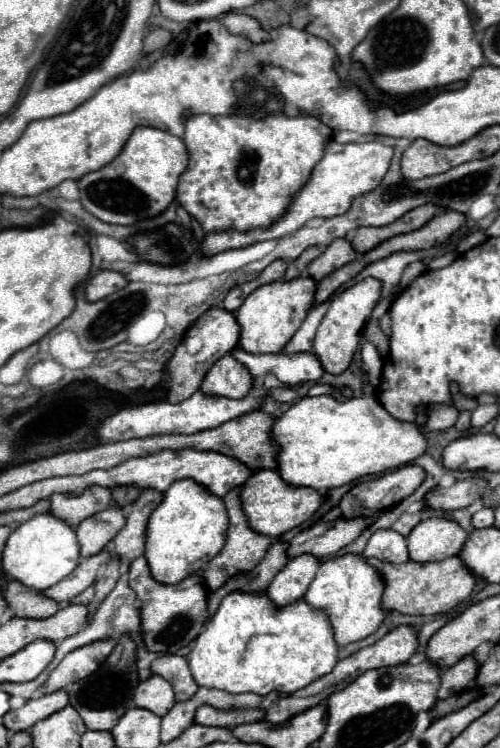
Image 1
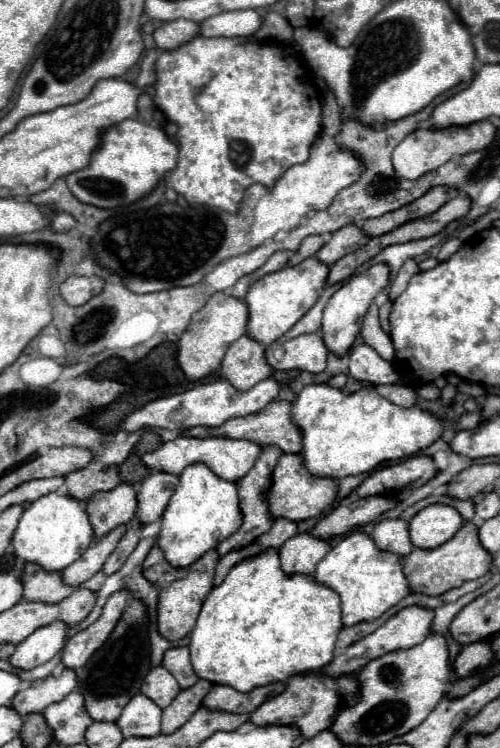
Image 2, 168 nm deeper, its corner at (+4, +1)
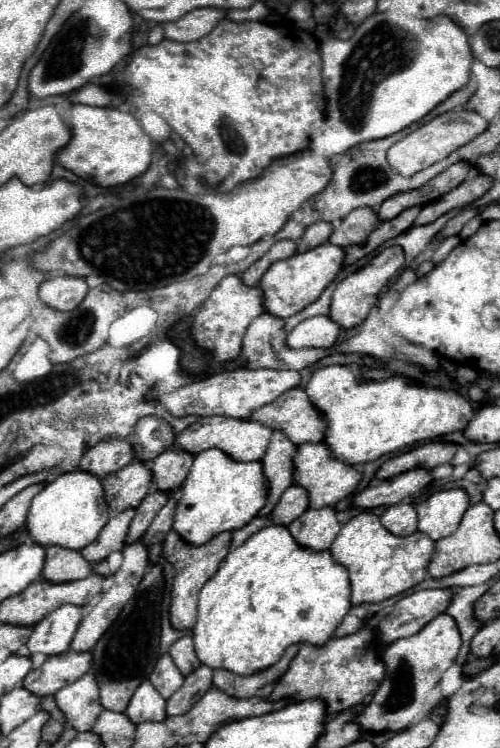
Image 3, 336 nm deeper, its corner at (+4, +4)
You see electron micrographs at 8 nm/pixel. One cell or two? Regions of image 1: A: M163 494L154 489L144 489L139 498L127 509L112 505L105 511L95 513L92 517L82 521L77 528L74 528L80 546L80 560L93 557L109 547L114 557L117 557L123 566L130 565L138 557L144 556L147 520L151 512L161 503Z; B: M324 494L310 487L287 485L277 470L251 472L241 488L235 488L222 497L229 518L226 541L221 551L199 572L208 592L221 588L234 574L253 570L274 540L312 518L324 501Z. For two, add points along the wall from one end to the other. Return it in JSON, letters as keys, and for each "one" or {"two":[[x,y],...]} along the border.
{"A":{"two":[[125,509],[124,525],[114,535],[110,546]]},"B":{"two":[[240,488],[238,497],[246,523],[253,531],[266,535],[273,540]]}}

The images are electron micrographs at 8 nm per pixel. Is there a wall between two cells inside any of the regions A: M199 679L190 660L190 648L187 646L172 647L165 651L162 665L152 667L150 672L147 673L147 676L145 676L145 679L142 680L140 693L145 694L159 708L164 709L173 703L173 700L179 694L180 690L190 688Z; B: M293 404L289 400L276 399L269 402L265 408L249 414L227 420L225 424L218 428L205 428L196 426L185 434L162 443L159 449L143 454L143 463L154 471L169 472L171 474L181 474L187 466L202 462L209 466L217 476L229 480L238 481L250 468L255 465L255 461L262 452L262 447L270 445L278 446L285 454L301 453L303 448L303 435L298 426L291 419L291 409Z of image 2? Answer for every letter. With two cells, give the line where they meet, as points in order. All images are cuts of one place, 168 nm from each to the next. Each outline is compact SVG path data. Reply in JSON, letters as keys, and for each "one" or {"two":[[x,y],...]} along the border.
{"A":{"two":[[163,665],[173,677],[181,689]]},"B":{"two":[[185,434],[195,437],[224,435],[233,438],[251,439],[262,446]]}}

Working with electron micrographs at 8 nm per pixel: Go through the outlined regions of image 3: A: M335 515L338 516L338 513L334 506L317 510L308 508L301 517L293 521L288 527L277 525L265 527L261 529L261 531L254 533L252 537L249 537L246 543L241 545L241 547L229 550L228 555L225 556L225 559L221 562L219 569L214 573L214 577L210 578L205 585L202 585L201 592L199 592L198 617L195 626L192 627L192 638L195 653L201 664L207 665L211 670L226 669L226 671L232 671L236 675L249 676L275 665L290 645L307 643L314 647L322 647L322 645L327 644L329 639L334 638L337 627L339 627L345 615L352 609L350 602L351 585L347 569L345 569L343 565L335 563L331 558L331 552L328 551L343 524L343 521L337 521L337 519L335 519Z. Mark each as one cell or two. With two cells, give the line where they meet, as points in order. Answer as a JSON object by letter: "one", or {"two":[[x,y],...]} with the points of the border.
{"A":{"two":[[288,527],[288,532],[292,538],[301,546],[313,551],[327,551]]}}

